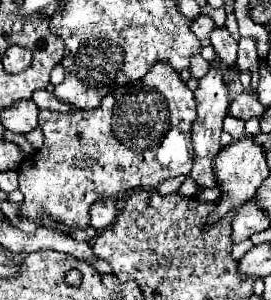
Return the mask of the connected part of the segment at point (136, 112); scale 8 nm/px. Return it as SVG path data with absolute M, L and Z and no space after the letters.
M167 62L155 64L143 80L107 94L95 110L75 110L69 114L41 110L39 128L45 134L45 144L35 152L35 156L25 156L17 170L19 190L25 196L17 214L29 220L43 220L45 216L51 216L69 228L87 228L89 206L93 202L141 186L155 190L155 186L167 178L189 174L193 162L191 124L195 114L193 92L185 86L185 82L181 82L179 74Z

